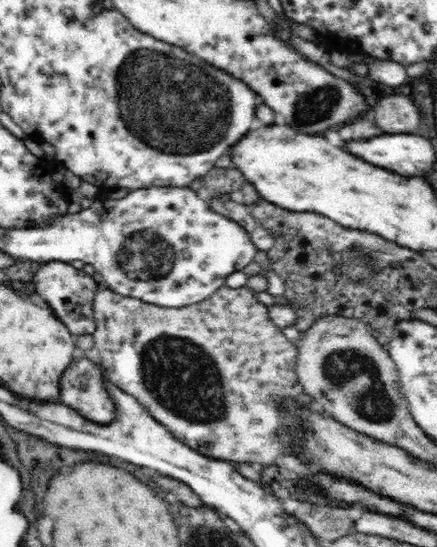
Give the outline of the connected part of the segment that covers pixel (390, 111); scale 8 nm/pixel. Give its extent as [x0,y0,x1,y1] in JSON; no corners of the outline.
[373,95,421,133]

